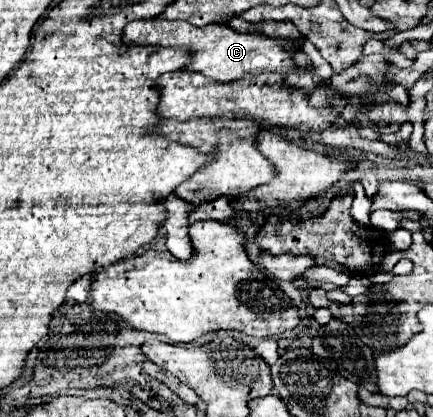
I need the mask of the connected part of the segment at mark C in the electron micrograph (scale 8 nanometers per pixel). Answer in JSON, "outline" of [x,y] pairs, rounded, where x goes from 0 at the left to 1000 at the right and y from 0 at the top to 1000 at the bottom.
{"outline":[[[309,48],[291,62],[286,101],[291,106],[309,101],[323,110],[388,110],[388,115],[439,110],[443,149],[430,158],[430,168],[462,173],[503,197],[531,197],[531,192],[559,187],[568,177],[684,173],[688,158],[679,149],[679,125],[697,115],[697,96],[545,77],[522,58],[485,58],[485,62],[457,67],[430,48]]]}

